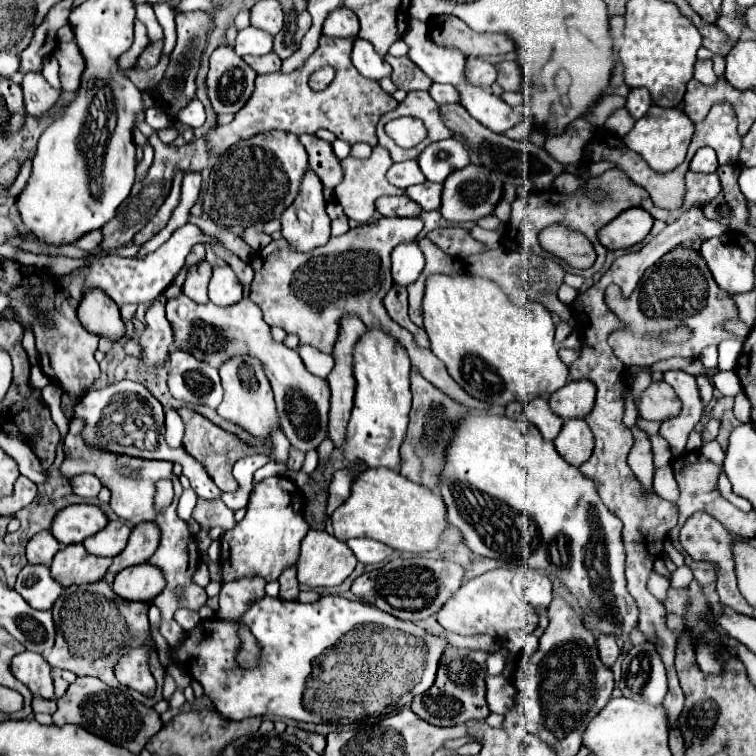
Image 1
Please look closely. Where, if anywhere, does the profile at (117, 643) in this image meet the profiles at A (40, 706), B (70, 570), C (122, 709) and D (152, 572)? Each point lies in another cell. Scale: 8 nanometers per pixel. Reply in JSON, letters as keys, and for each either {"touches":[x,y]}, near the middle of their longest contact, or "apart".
{"A":"apart","B":{"touches":[83,583]},"C":{"touches":[101,680]},"D":{"touches":[117,594]}}

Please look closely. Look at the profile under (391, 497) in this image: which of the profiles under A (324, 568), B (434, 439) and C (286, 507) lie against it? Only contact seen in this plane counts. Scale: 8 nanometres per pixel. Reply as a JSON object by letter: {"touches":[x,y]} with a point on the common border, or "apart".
{"A":{"touches":[338,538]},"B":{"touches":[417,482]},"C":"apart"}

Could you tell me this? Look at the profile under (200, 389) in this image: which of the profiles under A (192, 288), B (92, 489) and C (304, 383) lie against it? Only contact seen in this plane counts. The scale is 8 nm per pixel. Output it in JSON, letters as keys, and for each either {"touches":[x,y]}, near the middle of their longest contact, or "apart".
{"A":"apart","B":"apart","C":{"touches":[196,357]}}

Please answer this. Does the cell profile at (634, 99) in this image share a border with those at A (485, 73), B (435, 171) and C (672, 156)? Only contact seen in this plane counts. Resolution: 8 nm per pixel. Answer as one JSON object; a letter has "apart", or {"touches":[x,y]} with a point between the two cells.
{"A":"apart","B":"apart","C":{"touches":[645,113]}}

